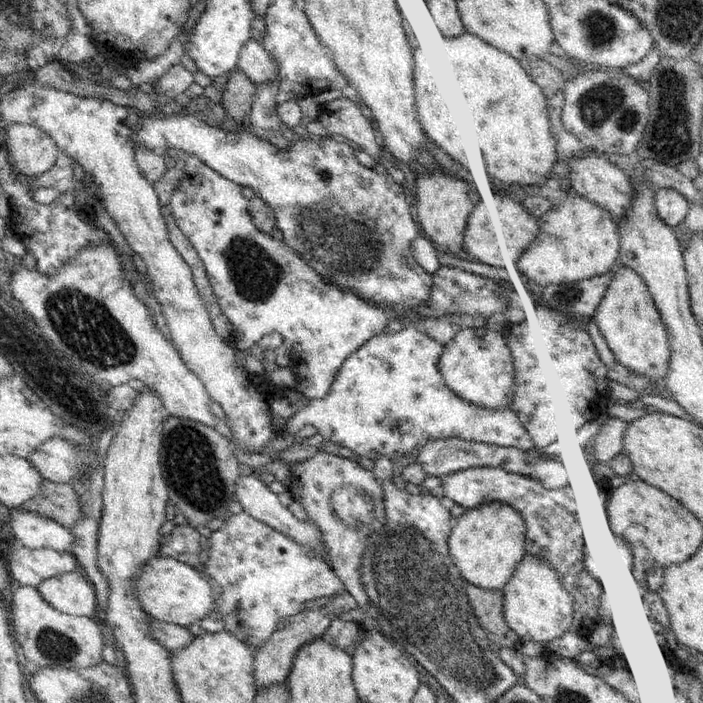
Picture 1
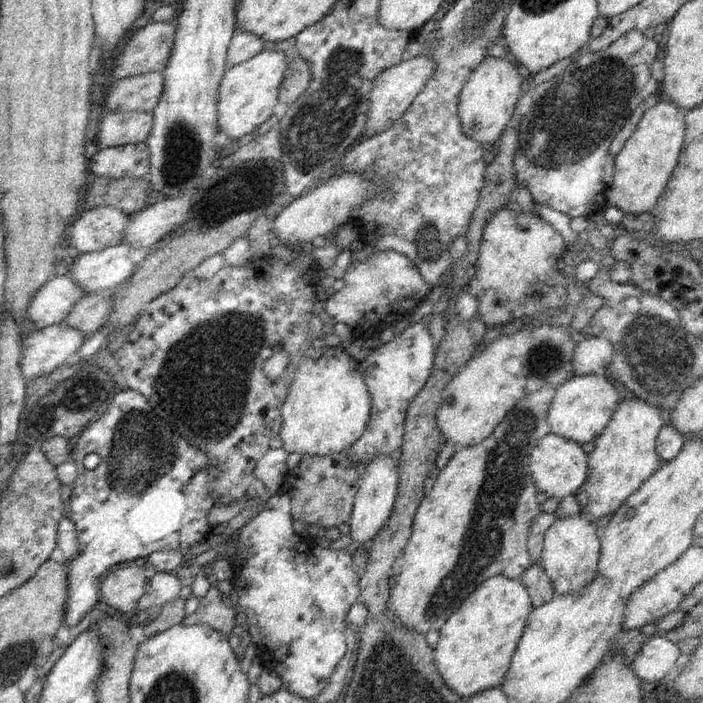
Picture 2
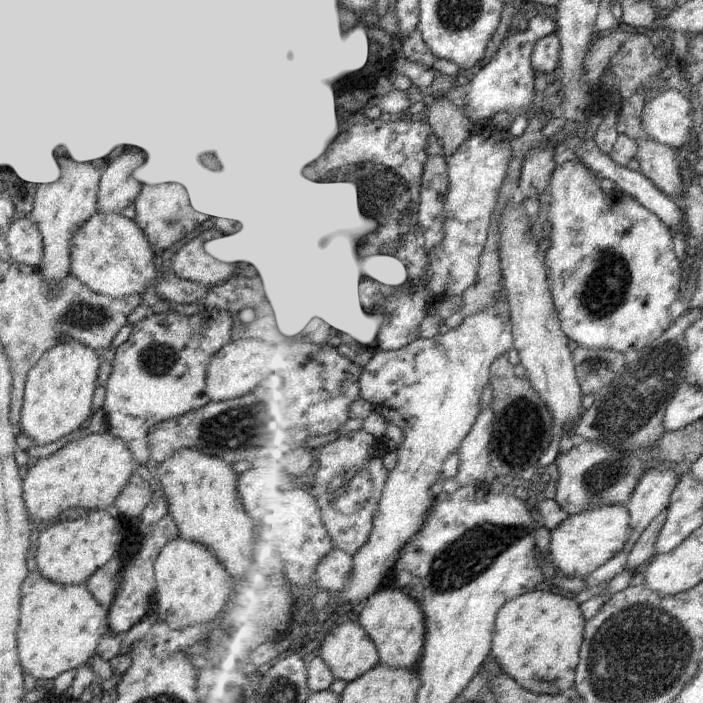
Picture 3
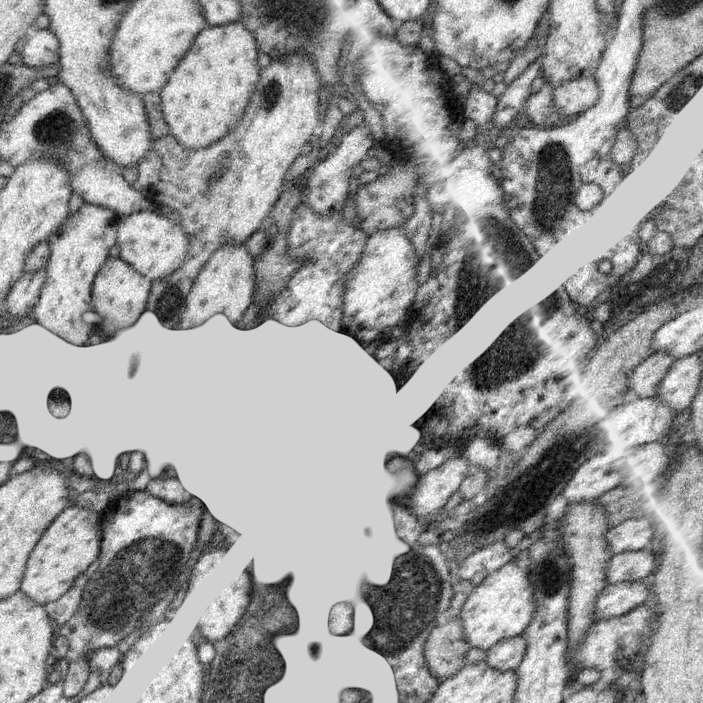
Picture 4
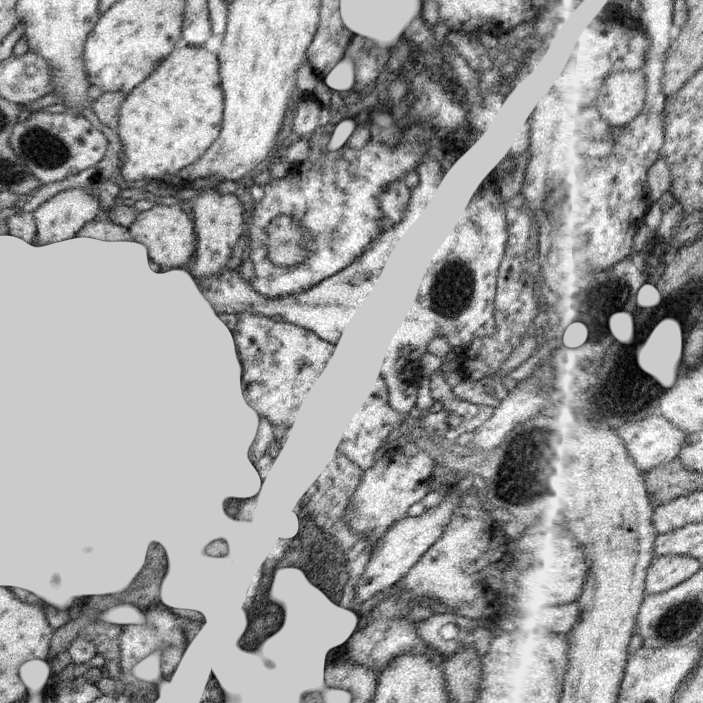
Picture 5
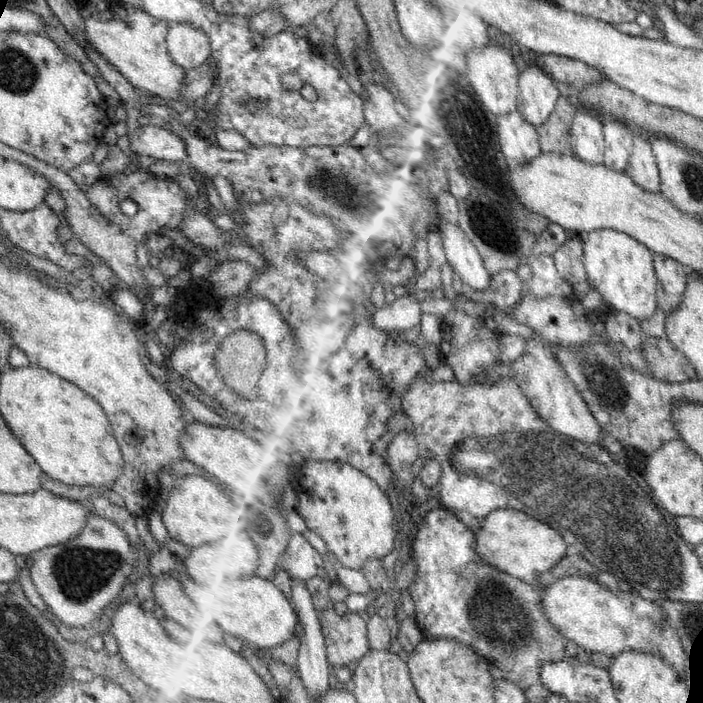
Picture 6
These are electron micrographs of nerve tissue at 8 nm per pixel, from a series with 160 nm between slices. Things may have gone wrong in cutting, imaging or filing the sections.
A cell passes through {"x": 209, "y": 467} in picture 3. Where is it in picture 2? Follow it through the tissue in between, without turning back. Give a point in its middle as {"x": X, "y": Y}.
{"x": 484, "y": 104}

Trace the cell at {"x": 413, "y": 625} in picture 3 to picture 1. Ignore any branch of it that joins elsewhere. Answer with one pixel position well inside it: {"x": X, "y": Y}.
{"x": 319, "y": 687}

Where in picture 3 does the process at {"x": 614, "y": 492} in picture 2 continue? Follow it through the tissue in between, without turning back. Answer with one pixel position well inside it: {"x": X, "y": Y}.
{"x": 60, "y": 390}

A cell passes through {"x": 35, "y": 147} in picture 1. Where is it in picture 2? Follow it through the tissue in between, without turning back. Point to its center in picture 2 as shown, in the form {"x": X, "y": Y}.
{"x": 121, "y": 586}

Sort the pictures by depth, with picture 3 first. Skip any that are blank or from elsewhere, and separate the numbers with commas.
3, 1, 5, 6, 4, 2

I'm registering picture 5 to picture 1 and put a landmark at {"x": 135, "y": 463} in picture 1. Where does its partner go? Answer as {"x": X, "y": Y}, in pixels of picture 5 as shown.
{"x": 594, "y": 443}

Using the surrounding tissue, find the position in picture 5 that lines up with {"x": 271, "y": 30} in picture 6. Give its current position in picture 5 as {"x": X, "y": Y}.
{"x": 639, "y": 173}

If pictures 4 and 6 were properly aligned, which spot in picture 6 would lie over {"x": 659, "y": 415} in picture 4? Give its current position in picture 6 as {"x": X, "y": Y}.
{"x": 494, "y": 87}

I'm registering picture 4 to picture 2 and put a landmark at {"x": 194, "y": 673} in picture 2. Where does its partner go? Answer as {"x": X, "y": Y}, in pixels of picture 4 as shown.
{"x": 485, "y": 25}

